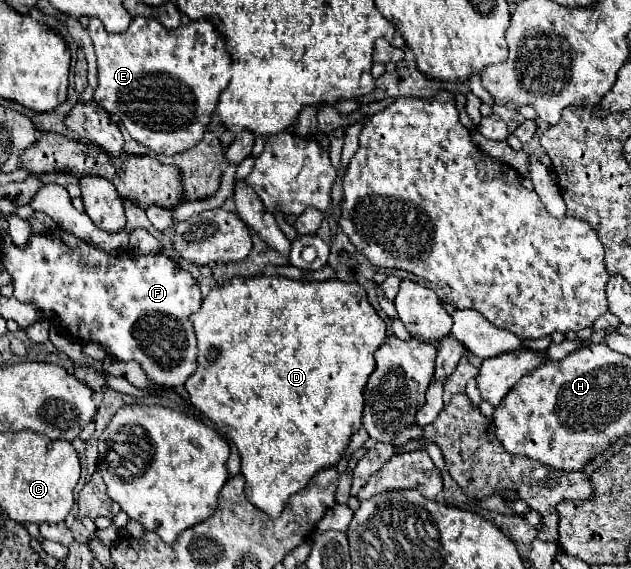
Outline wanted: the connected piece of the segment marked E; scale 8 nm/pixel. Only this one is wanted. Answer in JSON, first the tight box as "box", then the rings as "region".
{"box":[87,16,231,156],"region":[[[135,16],[123,34],[109,34],[99,20],[91,20],[87,30],[95,46],[99,68],[99,86],[93,100],[105,108],[111,118],[131,134],[133,140],[147,146],[155,154],[171,156],[193,148],[203,138],[211,114],[215,112],[219,92],[229,82],[231,58],[227,42],[213,30],[213,24],[207,20],[197,20],[183,24],[177,30],[167,30],[155,18]]]}

